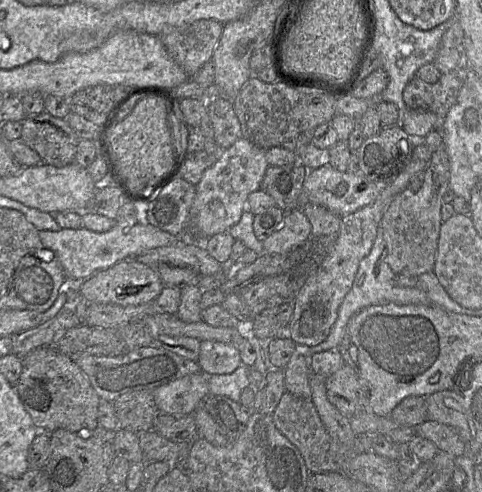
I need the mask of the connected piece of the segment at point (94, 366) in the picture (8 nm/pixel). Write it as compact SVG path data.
M140 347L118 356L84 355L75 362L88 377L101 400L113 402L124 393L153 390L190 374L202 372L197 361L189 360L162 347Z

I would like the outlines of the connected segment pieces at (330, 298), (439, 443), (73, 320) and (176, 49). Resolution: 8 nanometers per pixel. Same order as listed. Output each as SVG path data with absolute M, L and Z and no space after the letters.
M404 169L394 180L385 185L374 202L341 217L341 227L333 250L294 295L294 313L284 334L297 345L312 347L327 338L337 319L338 309L352 287L361 260L372 249L384 212L392 200L408 188L411 179L409 171Z
M426 420L414 427L418 436L430 440L438 451L448 452L454 456L463 455L464 444L453 427L431 420Z
M65 303L61 311L52 319L15 335L12 353L23 357L38 347L52 345L67 330L81 325L76 313L77 303Z
M201 19L159 37L171 58L193 78L202 65L211 60L223 26L215 19Z

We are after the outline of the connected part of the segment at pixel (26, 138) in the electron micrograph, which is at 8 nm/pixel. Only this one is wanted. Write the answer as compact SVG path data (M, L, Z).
M49 113L26 116L20 139L41 158L41 163L63 167L74 162L79 138L64 119Z

